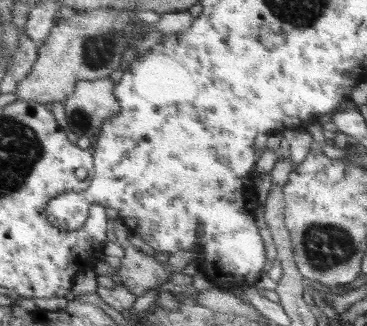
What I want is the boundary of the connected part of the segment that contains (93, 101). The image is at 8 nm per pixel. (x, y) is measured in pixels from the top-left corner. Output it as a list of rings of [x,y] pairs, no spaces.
[[[108,76],[79,81],[74,91],[62,102],[66,123],[76,137],[97,138],[101,125],[119,110],[119,103],[113,94],[114,86],[114,80]]]

